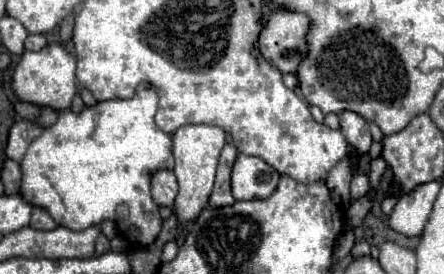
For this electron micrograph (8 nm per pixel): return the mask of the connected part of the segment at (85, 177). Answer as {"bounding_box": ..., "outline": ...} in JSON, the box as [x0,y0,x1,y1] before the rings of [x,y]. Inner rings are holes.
{"bounding_box":[21,82,173,248],"outline":[[[141,82],[133,98],[97,102],[95,106],[85,106],[81,112],[61,112],[57,122],[51,128],[45,128],[41,136],[31,142],[31,148],[21,160],[21,196],[29,204],[45,208],[57,224],[69,230],[85,230],[101,224],[103,220],[113,220],[131,248],[137,244],[139,248],[153,244],[161,232],[163,220],[159,206],[151,198],[151,176],[157,170],[173,170],[171,136],[159,130],[153,120],[157,104],[159,96],[155,88]]]}

